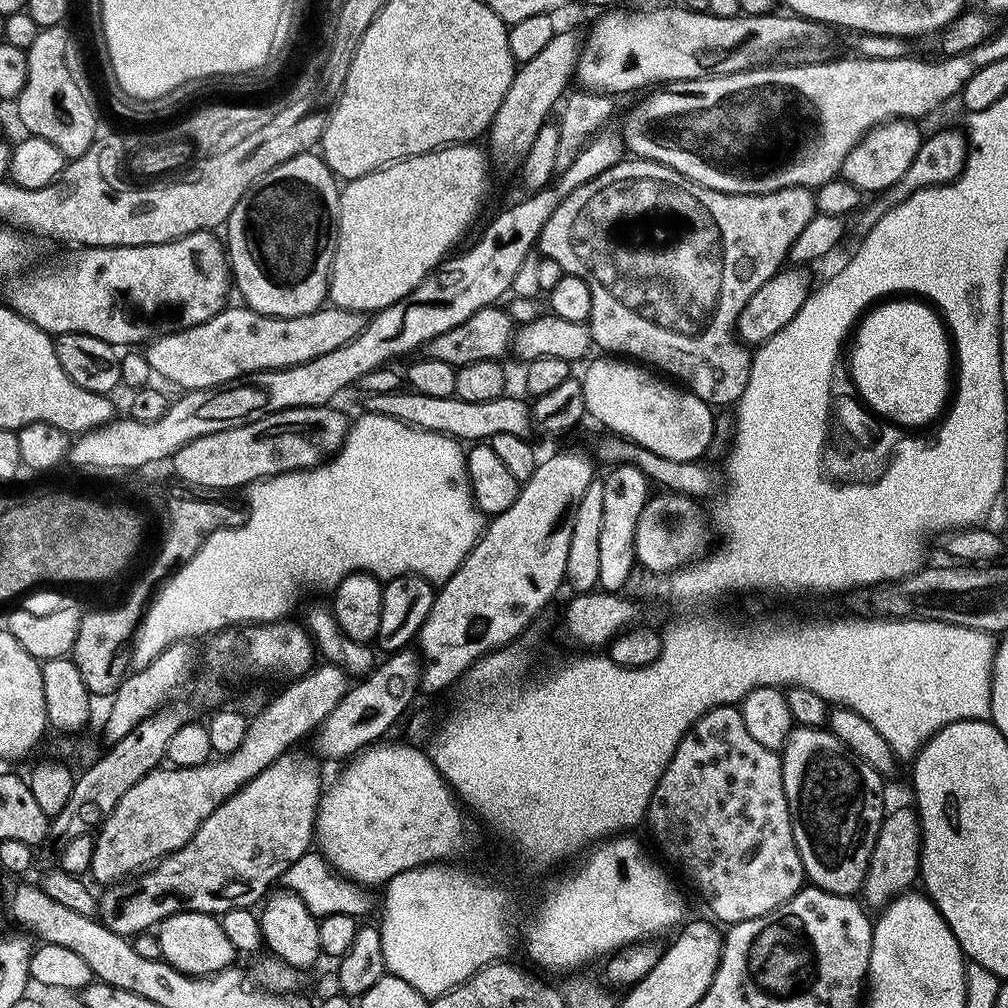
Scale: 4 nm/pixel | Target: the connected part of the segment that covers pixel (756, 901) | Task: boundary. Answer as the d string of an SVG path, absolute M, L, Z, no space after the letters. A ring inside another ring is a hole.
M723 704L717 708L711 708L706 714L702 714L688 727L688 732L678 742L658 786L648 803L646 813L646 825L652 831L652 836L656 839L656 844L660 847L660 852L672 864L680 867L680 872L700 891L700 896L704 899L704 904L717 916L715 919L721 925L731 926L738 922L746 922L750 918L758 918L786 902L795 892L799 892L805 887L806 877L804 867L800 861L800 855L794 842L794 830L792 829L792 819L790 810L786 802L786 790L784 789L784 779L782 778L782 759L779 751L762 746L746 730L746 724L740 714L739 707L735 704Z

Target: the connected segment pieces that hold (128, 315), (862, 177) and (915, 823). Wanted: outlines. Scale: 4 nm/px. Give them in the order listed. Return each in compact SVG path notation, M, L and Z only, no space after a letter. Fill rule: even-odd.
M199 231L190 233L188 236L183 236L180 239L170 240L164 244L142 245L140 247L128 248L122 246L114 246L112 248L87 248L77 249L77 252L69 262L60 265L52 272L48 268L36 268L29 276L17 275L11 281L12 285L8 288L8 297L6 303L8 307L13 308L22 318L26 318L30 322L34 322L34 326L38 326L43 332L51 336L64 335L70 333L84 333L90 337L96 337L99 340L114 344L119 342L122 344L132 344L135 340L143 341L145 339L144 331L147 330L148 324L153 324L154 327L160 328L156 330L168 330L181 328L193 328L196 324L206 322L210 318L214 318L218 313L224 311L228 300L228 288L230 292L230 265L228 263L228 253L225 245L216 237L215 231Z
M885 120L877 124L846 154L838 176L864 194L879 194L902 178L909 169L922 141L919 123L912 120Z
M915 807L896 808L885 815L874 850L870 854L868 873L864 879L862 900L869 909L880 910L893 897L907 892L920 874L920 818Z

